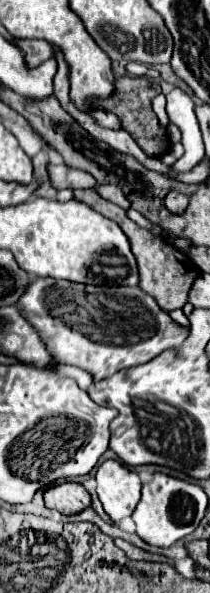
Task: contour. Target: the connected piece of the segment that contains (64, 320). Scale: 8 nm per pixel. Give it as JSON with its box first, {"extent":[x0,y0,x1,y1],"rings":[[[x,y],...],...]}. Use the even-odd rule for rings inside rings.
{"extent":[17,277,189,381],"rings":[[[37,277],[25,289],[17,305],[23,317],[27,317],[27,321],[31,321],[35,331],[43,337],[43,343],[47,345],[47,351],[51,355],[61,363],[69,363],[85,369],[93,377],[93,381],[111,377],[121,369],[143,365],[167,349],[175,349],[179,353],[179,345],[183,345],[189,333],[189,327],[181,327],[179,323],[175,323],[167,311],[159,309],[155,297],[143,293],[143,289],[139,289],[137,285],[105,287],[105,285],[83,285],[53,277]]]}

